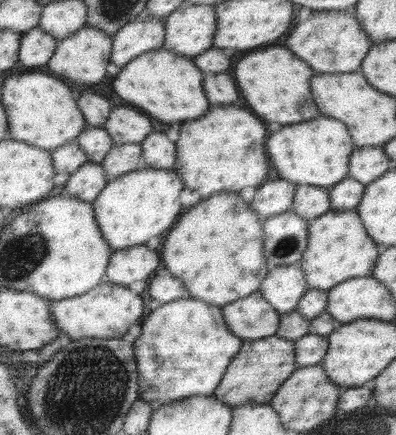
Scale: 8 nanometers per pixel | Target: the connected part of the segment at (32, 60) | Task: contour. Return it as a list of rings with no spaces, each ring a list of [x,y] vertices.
[[[37,27],[22,34],[19,53],[17,55],[18,65],[23,67],[45,67],[51,60],[59,40],[50,33]]]

